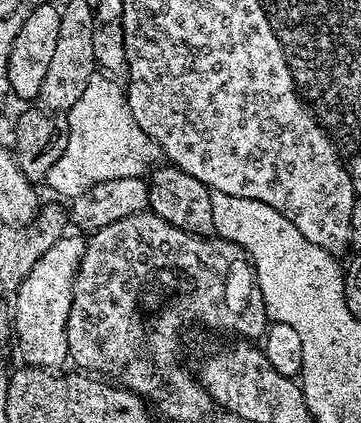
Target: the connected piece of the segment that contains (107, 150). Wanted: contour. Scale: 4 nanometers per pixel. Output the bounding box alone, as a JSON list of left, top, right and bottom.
[45,74,160,198]

